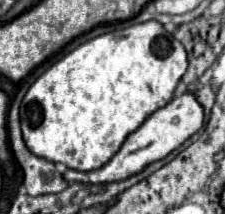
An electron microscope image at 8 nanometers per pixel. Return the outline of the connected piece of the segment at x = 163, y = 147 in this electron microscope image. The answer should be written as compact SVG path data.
M187 90L181 96L173 98L167 106L159 108L157 112L153 112L133 134L129 134L129 138L121 146L121 150L103 168L93 170L93 172L67 170L67 172L63 172L63 178L67 182L93 182L93 184L107 184L107 182L123 180L123 178L127 178L131 174L141 172L147 164L165 158L175 148L179 148L189 136L193 136L203 126L203 120L205 120L203 106L197 102L197 96Z

